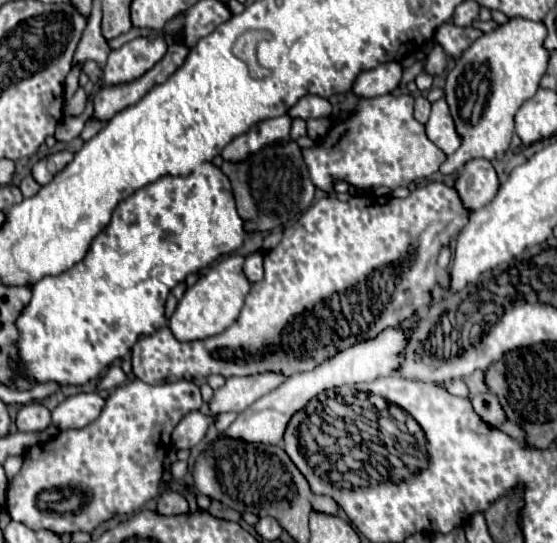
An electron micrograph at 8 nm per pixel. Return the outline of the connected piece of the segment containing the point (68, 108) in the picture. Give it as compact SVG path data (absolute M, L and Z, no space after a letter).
M79 87L72 100L66 100L63 112L65 116L79 116L85 110L88 94L83 87Z

